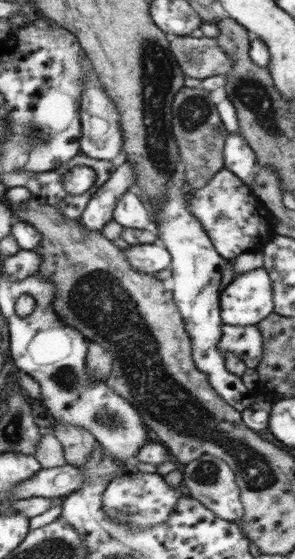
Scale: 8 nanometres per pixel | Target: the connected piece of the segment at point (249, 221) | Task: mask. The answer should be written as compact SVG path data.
M225 168L220 169L205 187L192 192L188 209L205 228L217 253L227 260L243 253L261 251L275 234L274 214L252 194L249 186Z

